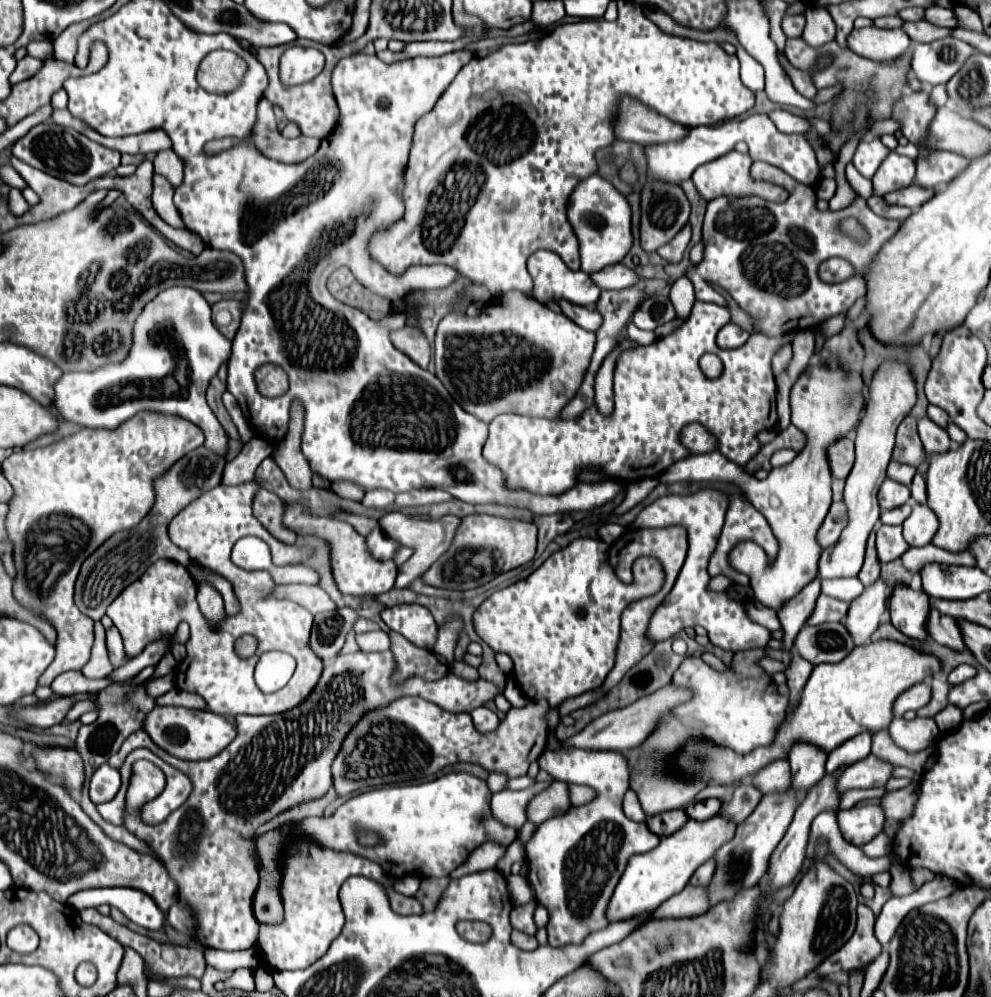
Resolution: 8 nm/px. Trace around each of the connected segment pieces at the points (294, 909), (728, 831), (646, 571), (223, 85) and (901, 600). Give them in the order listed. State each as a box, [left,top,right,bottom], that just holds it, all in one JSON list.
[[257,840,423,969],[605,813,735,921],[473,539,664,731],[197,51,245,93],[889,587,931,641]]

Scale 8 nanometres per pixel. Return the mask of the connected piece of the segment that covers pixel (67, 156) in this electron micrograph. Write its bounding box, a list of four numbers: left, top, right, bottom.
[11,123,121,185]

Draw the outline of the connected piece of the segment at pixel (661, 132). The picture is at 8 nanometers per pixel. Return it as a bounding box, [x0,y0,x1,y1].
[617,97,689,145]

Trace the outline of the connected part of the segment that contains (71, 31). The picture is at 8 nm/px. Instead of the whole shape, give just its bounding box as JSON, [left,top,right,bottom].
[53,21,93,63]

